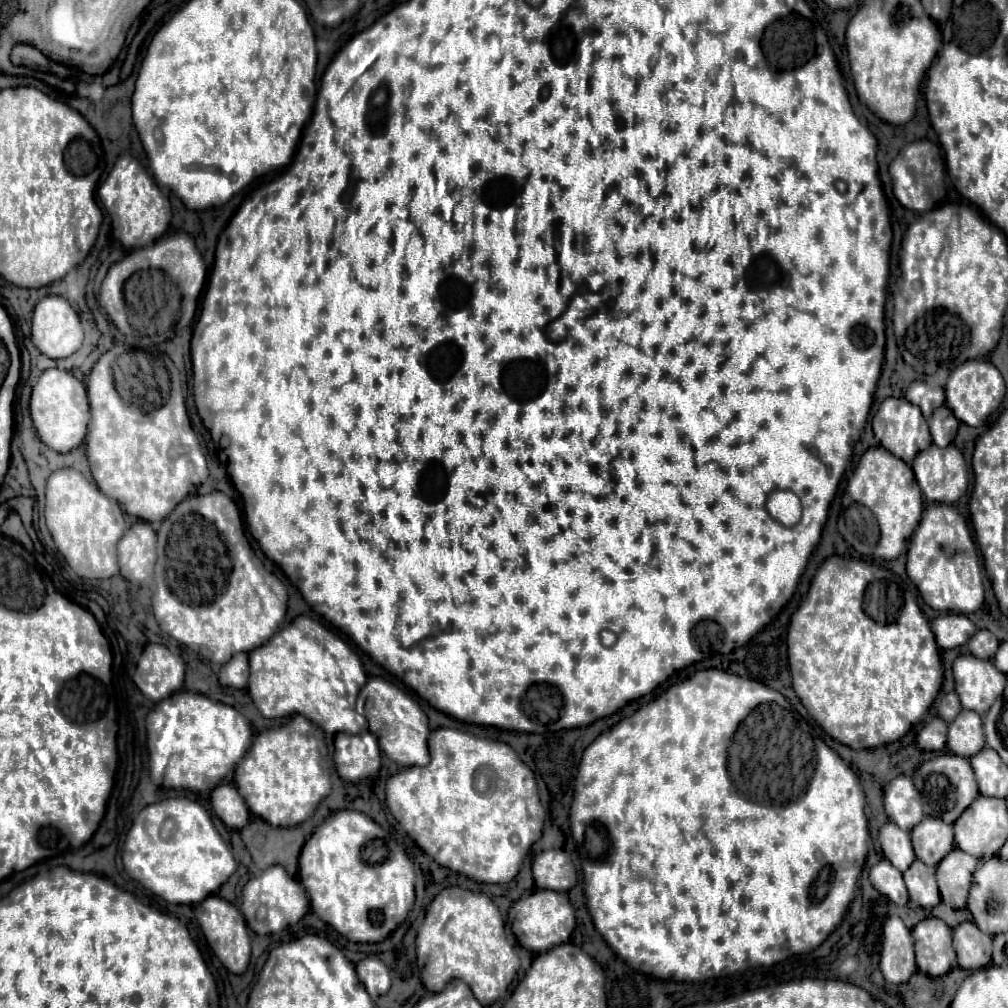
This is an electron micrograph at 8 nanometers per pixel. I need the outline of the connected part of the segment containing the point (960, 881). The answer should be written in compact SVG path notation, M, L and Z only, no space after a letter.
M953 849L937 865L937 883L941 899L947 907L961 909L967 903L967 893L971 887L971 875L977 869L977 859L961 849Z

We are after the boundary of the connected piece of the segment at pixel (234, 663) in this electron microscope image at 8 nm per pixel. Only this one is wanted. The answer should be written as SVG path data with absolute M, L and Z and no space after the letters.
M237 653L219 671L219 683L223 687L245 689L247 687L247 653Z

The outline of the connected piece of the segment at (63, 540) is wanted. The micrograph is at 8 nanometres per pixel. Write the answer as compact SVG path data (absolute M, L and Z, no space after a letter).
M57 469L47 479L45 521L51 537L69 563L85 579L109 579L119 573L117 543L125 533L125 515L115 499L109 499L99 487L87 481L75 469Z

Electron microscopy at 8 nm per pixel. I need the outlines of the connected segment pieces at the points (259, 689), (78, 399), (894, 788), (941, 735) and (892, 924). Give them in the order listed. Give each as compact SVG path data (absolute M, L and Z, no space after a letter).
M299 617L284 626L267 645L249 653L249 695L269 719L299 713L327 733L359 733L367 721L355 711L355 699L365 685L360 656L330 629L299 627Z
M61 369L43 371L39 381L33 385L29 409L39 439L53 451L67 453L83 443L89 423L89 403L87 403L85 385L79 379L75 379L69 371L61 371Z
M897 775L885 785L885 813L903 831L911 831L925 817L911 777Z
M933 717L916 736L923 751L941 751L947 741L947 723L941 717Z
M889 917L883 925L883 949L879 969L889 983L907 983L915 973L915 953L911 931L899 917Z

